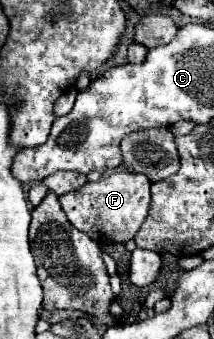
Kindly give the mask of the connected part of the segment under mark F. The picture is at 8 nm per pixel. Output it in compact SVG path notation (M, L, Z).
M114 170L114 174L108 178L100 178L98 182L88 182L80 190L60 196L60 204L70 224L86 232L94 242L124 244L136 236L142 222L146 220L150 206L150 180L144 174Z

